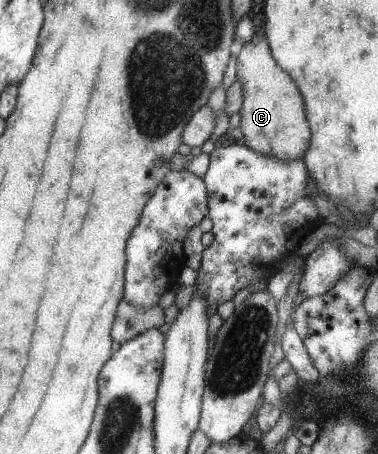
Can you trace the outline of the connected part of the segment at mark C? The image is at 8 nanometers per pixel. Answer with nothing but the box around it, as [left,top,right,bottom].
[233,33,310,162]

